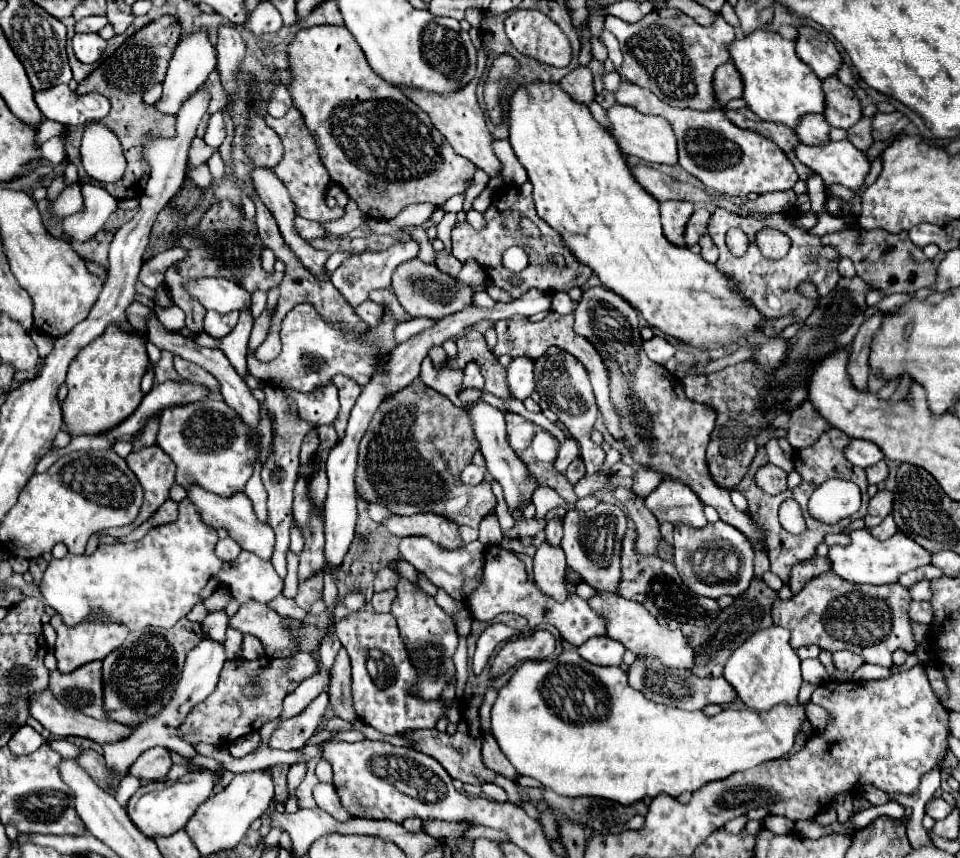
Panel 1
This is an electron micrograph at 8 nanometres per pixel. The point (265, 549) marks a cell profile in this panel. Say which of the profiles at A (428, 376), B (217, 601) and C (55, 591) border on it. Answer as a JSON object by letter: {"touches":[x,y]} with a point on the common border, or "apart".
{"A":"apart","B":"apart","C":{"touches":[199,516]}}

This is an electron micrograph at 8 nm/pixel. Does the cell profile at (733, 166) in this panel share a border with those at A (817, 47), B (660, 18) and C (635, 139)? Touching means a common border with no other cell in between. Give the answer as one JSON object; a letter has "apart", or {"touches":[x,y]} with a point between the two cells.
{"A":"apart","B":{"touches":[666,101]},"C":{"touches":[658,116]}}

